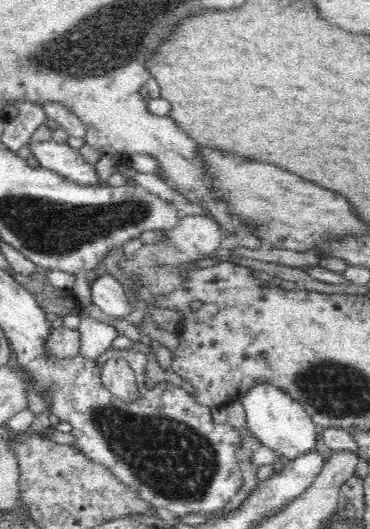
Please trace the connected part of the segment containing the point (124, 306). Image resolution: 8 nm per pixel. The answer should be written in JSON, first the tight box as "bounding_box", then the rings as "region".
{"bounding_box":[90,273,133,316],"region":[[[109,273],[103,274],[90,283],[91,302],[112,316],[126,316],[133,310],[127,303],[123,286]]]}

